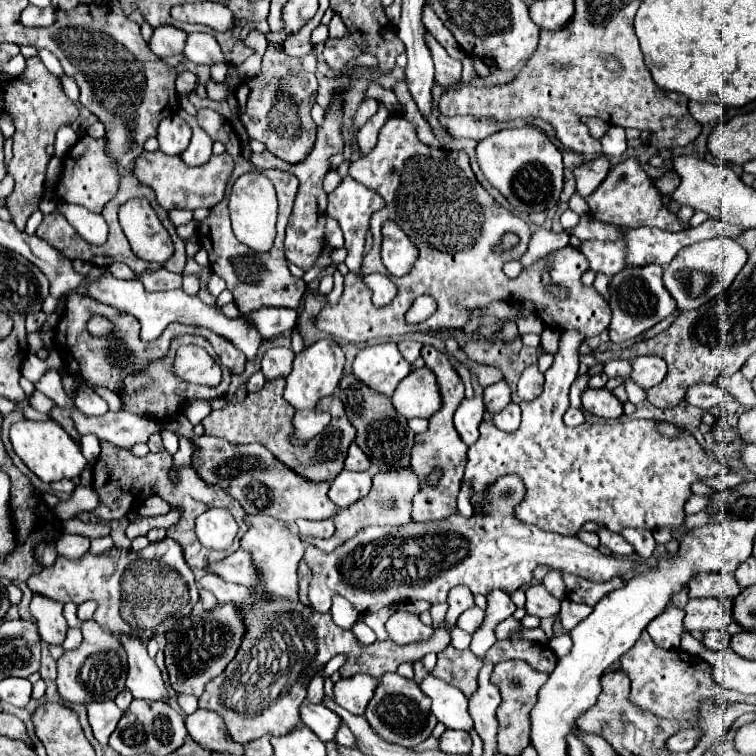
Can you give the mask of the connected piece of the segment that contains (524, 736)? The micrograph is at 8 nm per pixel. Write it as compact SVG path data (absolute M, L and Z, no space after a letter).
M502 661L494 667L492 681L500 687L502 703L496 711L498 717L498 751L504 755L520 755L522 749L530 743L530 711L536 705L536 695L546 683L546 675L530 669L524 661Z

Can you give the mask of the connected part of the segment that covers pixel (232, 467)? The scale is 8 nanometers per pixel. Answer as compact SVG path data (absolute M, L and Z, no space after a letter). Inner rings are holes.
M210 435L194 437L194 443L198 445L198 453L192 457L192 465L200 477L206 483L220 485L250 515L264 513L292 525L296 519L330 519L338 511L338 507L328 499L330 483L310 483L302 475L296 475L296 471L288 469L284 463L276 461L274 455L258 443L232 445L220 437Z

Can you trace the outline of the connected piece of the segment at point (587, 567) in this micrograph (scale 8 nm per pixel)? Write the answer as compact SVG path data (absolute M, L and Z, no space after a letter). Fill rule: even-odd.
M516 475L498 479L490 491L488 499L492 503L486 511L475 509L472 519L456 513L444 521L412 521L402 527L368 527L324 557L318 547L308 545L304 561L312 569L308 591L310 605L320 613L330 613L334 595L342 595L356 611L370 613L410 599L442 603L446 601L448 591L456 585L466 585L474 595L488 595L492 589L514 593L532 583L532 571L536 565L548 565L594 583L604 583L614 577L624 577L638 565L644 565L654 553L656 541L652 533L638 528L626 528L621 533L638 555L634 563L628 559L606 557L598 549L582 543L578 537L556 535L554 543L552 533L520 523L512 517L514 507L524 497L524 485ZM490 537L496 543L490 543Z

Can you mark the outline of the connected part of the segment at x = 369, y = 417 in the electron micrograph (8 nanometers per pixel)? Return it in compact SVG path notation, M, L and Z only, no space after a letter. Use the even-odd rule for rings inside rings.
M346 375L340 381L340 399L346 407L350 423L356 427L356 445L368 455L370 463L378 471L398 471L410 467L410 451L414 433L408 427L406 419L396 413L390 399L368 389L364 383L356 381L354 375Z

